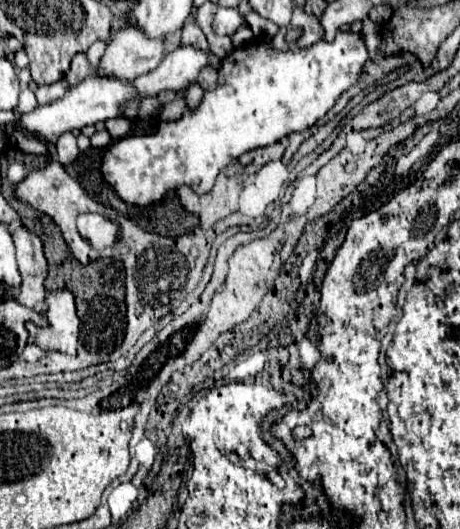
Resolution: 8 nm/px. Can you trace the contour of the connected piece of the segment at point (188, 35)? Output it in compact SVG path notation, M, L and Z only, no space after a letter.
M189 17L185 21L183 35L181 35L181 45L195 45L195 49L207 49L207 53L209 53L209 43L207 43L203 31L195 25L193 17Z

